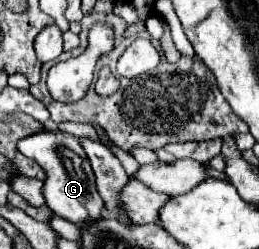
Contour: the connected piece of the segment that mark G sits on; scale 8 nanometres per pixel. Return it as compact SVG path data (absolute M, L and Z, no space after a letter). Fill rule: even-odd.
M49 129L47 133L35 133L35 135L21 139L17 149L25 157L35 159L47 171L43 195L45 195L47 205L51 207L51 211L55 215L59 215L59 217L63 217L75 225L83 225L83 221L103 219L105 203L95 189L95 175L91 171L89 159L83 153L83 147L79 145L77 137L65 135L57 129Z

